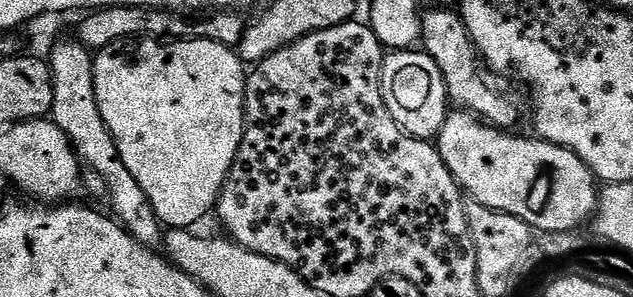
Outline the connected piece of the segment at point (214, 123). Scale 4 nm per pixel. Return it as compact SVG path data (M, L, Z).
M187 38L185 40L146 40L141 43L142 51L135 56L134 62L121 58L114 52L102 52L94 59L94 91L96 92L96 104L100 108L100 116L104 116L104 124L108 132L112 132L112 140L118 149L120 160L124 160L124 168L132 172L136 184L144 192L144 196L152 204L159 222L166 228L194 228L194 225L213 211L218 205L218 194L222 191L224 180L236 160L236 152L242 143L244 128L246 127L246 79L247 67L241 58L231 47L213 42L212 40L200 40L199 38Z

